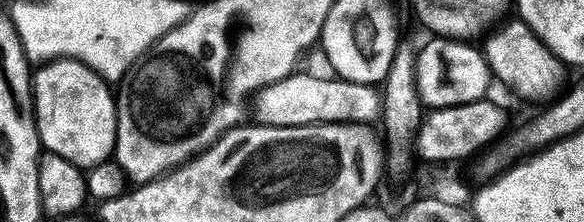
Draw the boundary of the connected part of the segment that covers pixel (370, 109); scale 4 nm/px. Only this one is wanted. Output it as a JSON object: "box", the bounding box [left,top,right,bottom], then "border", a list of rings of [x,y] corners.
{"box":[250,72,382,127],"border":[[[293,72],[290,77],[270,83],[264,89],[256,90],[250,101],[250,117],[257,125],[273,125],[274,127],[298,127],[299,125],[325,125],[326,123],[372,123],[375,117],[381,116],[382,97],[373,86],[363,85],[337,79],[335,76],[311,77],[308,73]]]}

